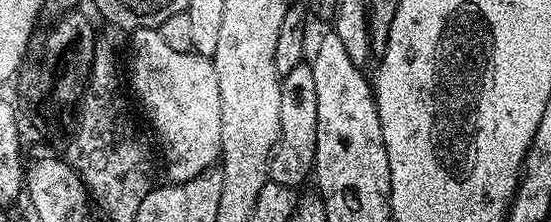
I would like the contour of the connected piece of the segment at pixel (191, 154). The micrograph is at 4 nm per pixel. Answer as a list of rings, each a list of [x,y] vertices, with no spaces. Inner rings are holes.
[[[141,27],[130,38],[131,83],[163,142],[163,155],[168,163],[166,178],[178,180],[179,167],[212,170],[223,153],[221,89],[217,85],[217,73],[212,69],[212,60],[206,55],[193,57],[191,51],[177,53],[177,49],[169,49],[165,37],[161,37],[157,29]],[[191,71],[207,71],[207,75],[194,75]]]

